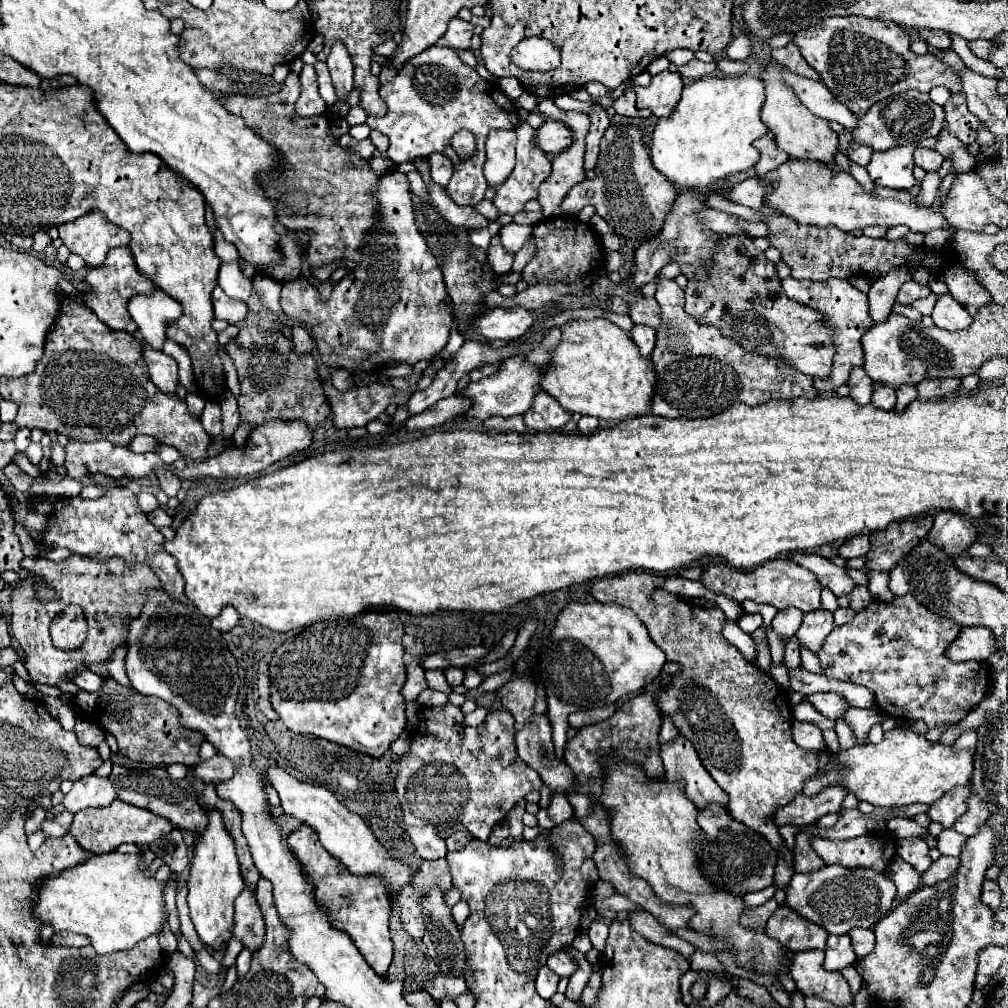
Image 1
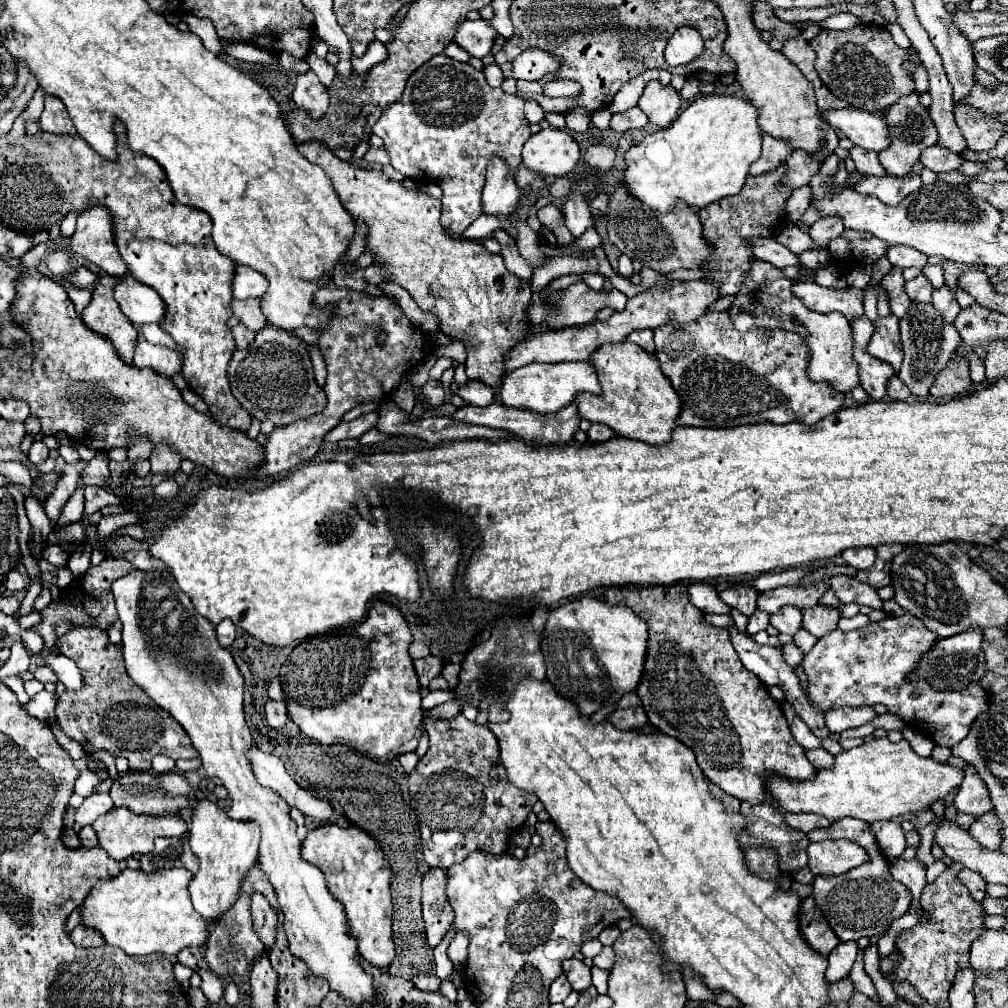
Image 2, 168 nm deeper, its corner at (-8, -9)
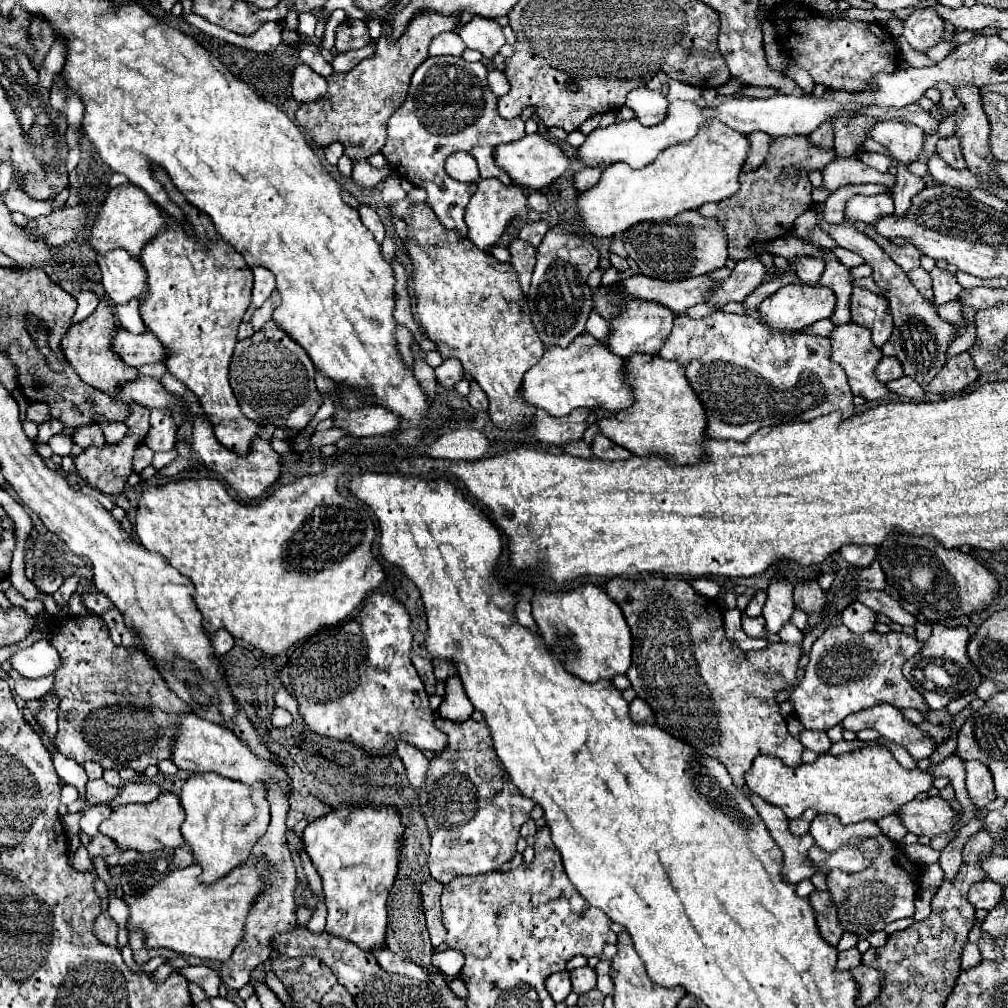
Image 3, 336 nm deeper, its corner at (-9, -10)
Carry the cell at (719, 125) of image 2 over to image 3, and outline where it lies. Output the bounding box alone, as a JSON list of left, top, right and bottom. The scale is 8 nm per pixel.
[576,119,748,237]

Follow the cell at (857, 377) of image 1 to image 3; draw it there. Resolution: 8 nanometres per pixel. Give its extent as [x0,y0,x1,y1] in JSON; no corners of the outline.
[876,357,904,383]

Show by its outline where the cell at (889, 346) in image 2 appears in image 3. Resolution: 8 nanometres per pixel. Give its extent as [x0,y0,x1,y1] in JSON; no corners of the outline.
[850,287,894,349]

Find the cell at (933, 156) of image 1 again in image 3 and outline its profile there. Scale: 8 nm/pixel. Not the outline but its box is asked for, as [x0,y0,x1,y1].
[936,135,966,169]

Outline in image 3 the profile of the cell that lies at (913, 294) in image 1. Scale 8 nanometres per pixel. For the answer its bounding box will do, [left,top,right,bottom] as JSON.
[908,267,932,299]

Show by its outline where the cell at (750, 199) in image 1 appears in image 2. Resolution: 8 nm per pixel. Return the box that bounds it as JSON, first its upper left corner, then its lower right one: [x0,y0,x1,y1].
[783,150,821,190]

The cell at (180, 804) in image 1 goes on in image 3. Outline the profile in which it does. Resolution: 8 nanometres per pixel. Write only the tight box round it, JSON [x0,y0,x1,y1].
[86,779,120,805]

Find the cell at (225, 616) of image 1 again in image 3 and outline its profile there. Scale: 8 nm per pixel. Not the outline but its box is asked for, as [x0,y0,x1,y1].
[212,629,234,655]

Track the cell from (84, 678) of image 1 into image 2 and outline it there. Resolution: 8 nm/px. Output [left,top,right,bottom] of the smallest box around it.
[43,652,83,690]

